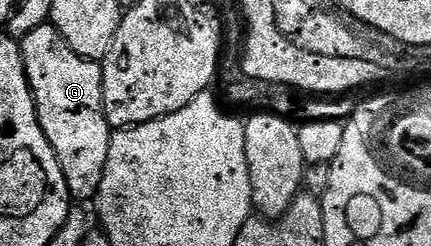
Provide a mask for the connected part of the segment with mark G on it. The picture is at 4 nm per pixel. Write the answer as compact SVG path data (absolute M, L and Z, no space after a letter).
M49 23L36 27L36 31L21 38L20 44L26 78L38 109L38 122L54 148L70 196L78 203L93 202L108 163L112 132L104 115L101 64L76 55L64 43L64 35Z

